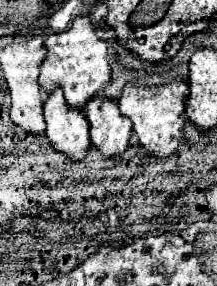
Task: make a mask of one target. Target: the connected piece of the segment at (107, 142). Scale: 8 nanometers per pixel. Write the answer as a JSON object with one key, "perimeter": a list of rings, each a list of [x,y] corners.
{"perimeter":[[[99,95],[87,103],[85,111],[91,125],[91,145],[107,159],[123,157],[131,139],[131,121],[119,113],[115,101]]]}

